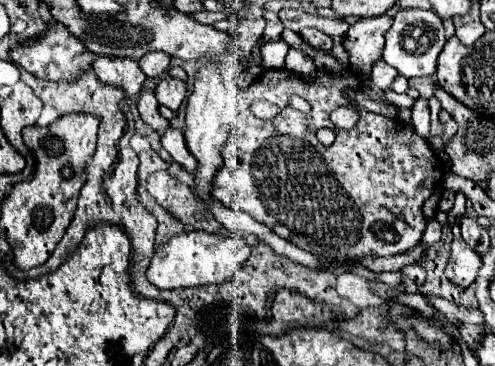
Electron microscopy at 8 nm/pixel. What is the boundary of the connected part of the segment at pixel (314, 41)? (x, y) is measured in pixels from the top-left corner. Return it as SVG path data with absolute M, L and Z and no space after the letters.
M306 28L306 30L302 30L300 34L302 34L302 38L304 38L306 42L310 42L314 48L320 48L320 50L326 50L326 52L332 50L332 38L330 38L328 34L324 34L324 32L316 30L316 28Z

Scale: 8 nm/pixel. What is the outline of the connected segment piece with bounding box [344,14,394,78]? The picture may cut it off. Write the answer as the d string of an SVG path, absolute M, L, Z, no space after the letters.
M382 14L374 18L362 18L350 26L348 34L344 36L344 48L350 54L352 72L364 78L370 76L370 70L374 62L380 58L380 52L384 46L384 32L392 24L392 20L394 20L392 16Z

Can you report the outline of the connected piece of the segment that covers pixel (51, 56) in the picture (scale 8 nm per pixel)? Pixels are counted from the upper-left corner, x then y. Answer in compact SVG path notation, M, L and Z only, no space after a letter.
M62 24L48 26L48 30L44 34L40 34L40 38L36 42L12 50L12 60L16 64L26 68L30 74L34 74L38 78L46 78L46 80L70 80L70 78L76 78L80 72L84 72L94 62L94 58L96 56L88 54L86 48L82 46L82 42L76 36L72 36Z

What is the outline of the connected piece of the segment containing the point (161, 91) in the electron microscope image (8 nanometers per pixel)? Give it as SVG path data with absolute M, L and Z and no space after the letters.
M162 76L158 86L156 86L156 98L160 104L168 106L170 110L178 110L180 104L184 102L188 90L186 90L186 82L172 78L172 76Z

